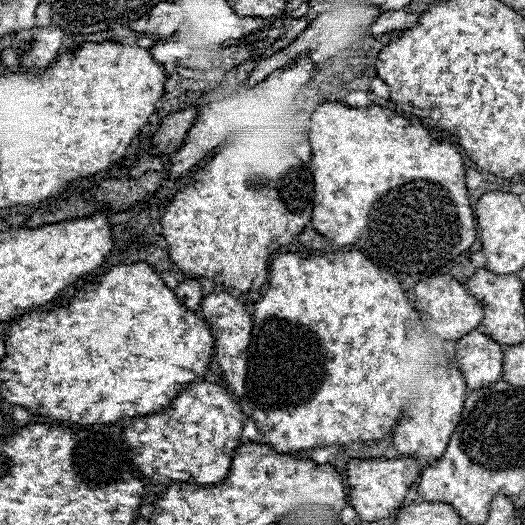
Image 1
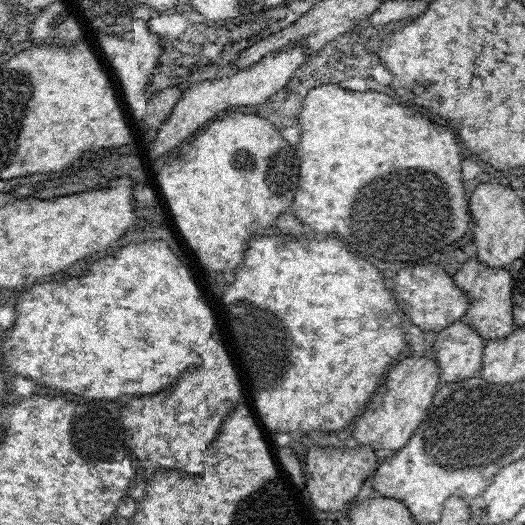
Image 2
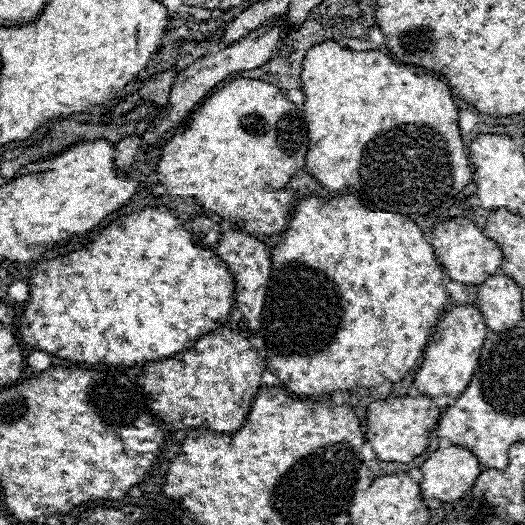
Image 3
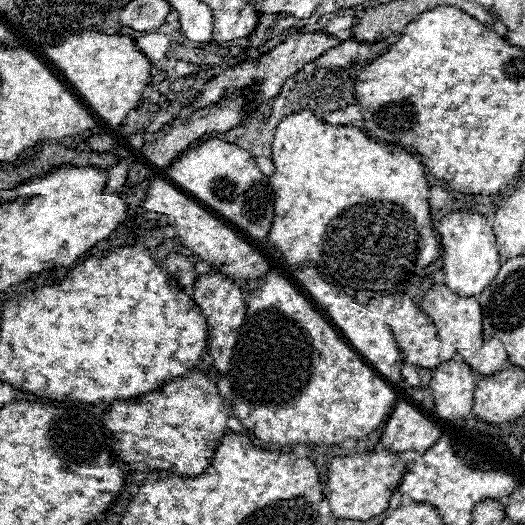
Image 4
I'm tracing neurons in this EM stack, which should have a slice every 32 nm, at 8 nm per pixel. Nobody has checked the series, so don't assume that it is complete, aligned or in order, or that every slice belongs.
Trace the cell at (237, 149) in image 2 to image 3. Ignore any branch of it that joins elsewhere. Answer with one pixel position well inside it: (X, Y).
(243, 143)

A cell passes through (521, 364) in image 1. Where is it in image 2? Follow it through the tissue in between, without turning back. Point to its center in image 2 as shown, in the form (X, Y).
(514, 358)

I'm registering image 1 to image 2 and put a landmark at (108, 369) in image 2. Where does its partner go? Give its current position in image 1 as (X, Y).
(104, 394)

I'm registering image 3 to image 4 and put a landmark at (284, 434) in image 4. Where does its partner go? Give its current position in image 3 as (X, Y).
(321, 382)

